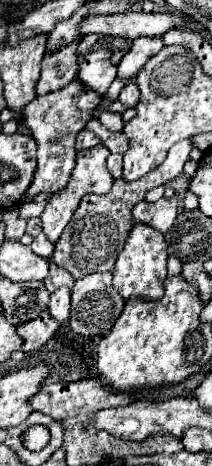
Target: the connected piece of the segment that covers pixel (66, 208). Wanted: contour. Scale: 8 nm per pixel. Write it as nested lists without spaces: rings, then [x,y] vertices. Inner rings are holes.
[[[98,144],[98,146],[94,146],[94,148],[76,152],[76,166],[74,166],[74,170],[72,170],[72,176],[70,176],[66,188],[60,190],[58,194],[52,194],[52,196],[48,198],[48,202],[46,202],[44,212],[40,214],[42,232],[44,232],[52,242],[56,242],[56,240],[60,238],[64,226],[70,222],[72,214],[76,212],[78,204],[82,202],[82,198],[84,198],[86,194],[106,194],[106,192],[110,192],[114,178],[112,178],[112,174],[110,174],[108,168],[106,168],[106,158],[108,158],[108,154],[110,154],[110,152],[108,152],[108,148],[106,148],[104,144]]]

